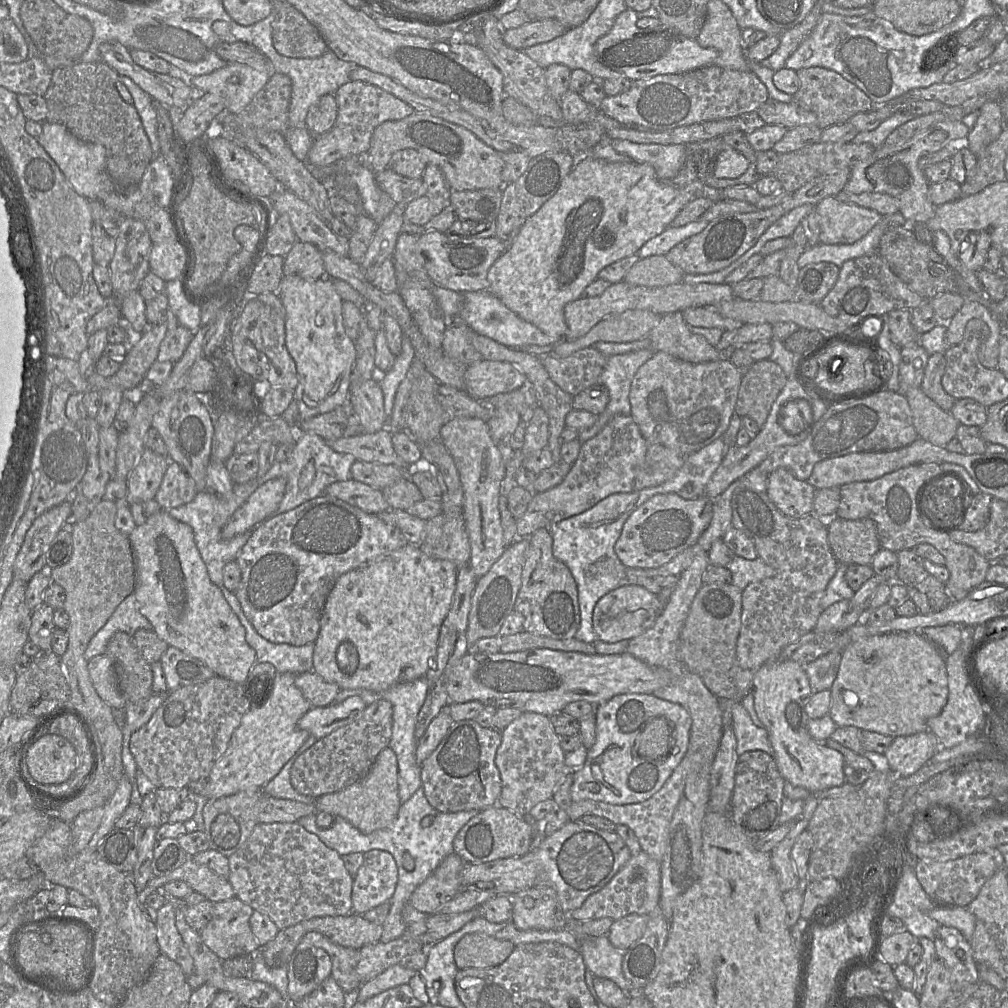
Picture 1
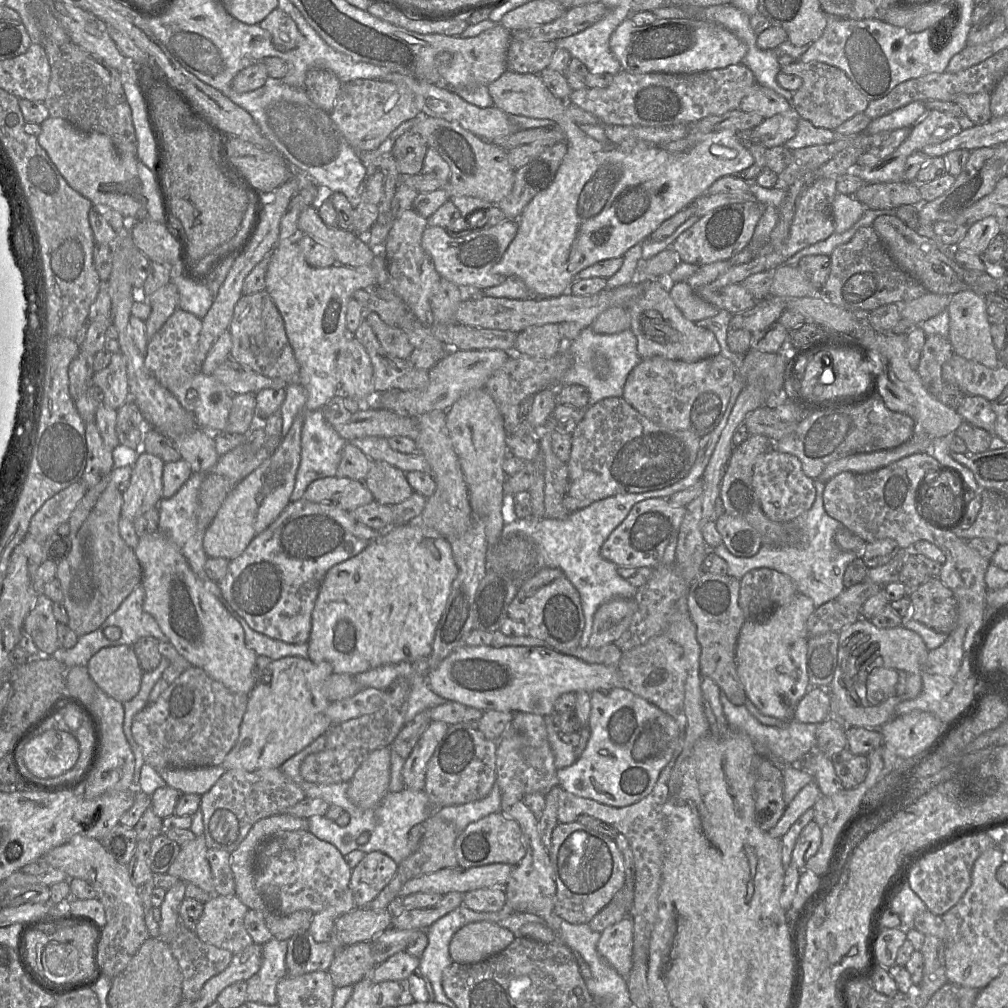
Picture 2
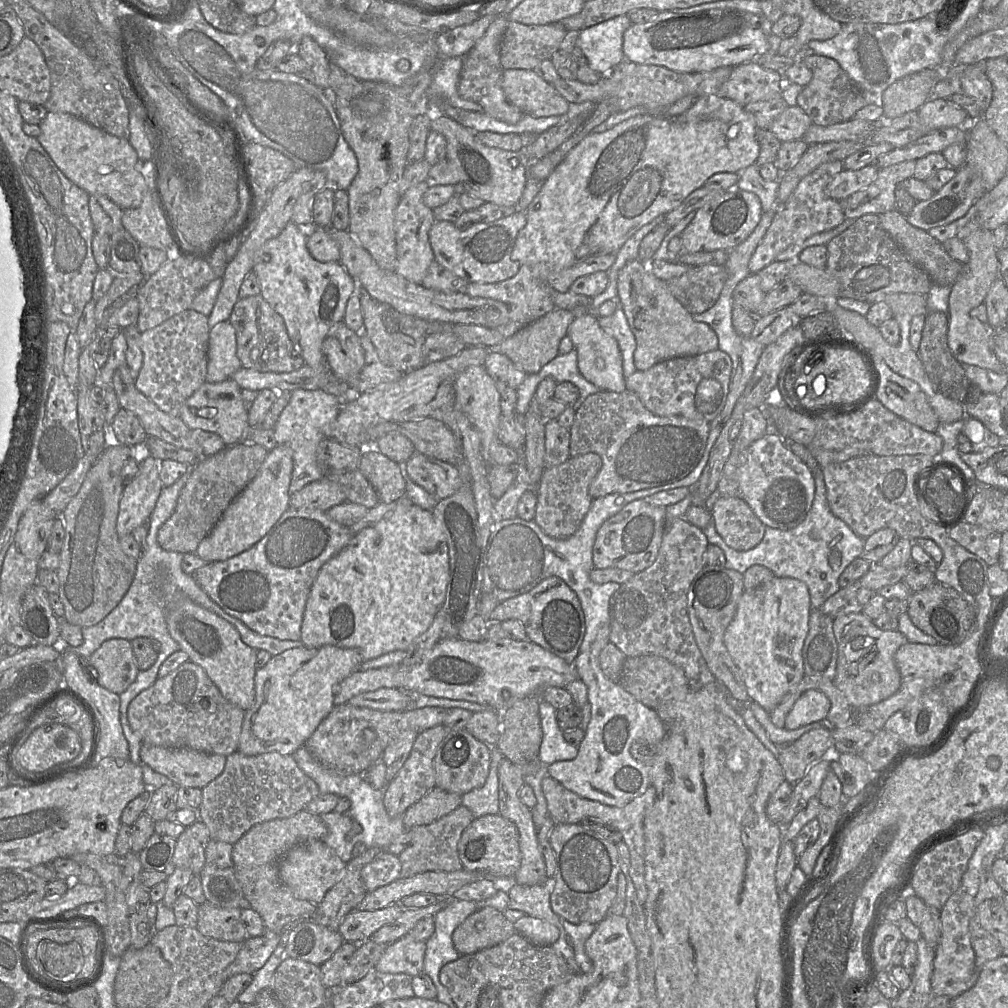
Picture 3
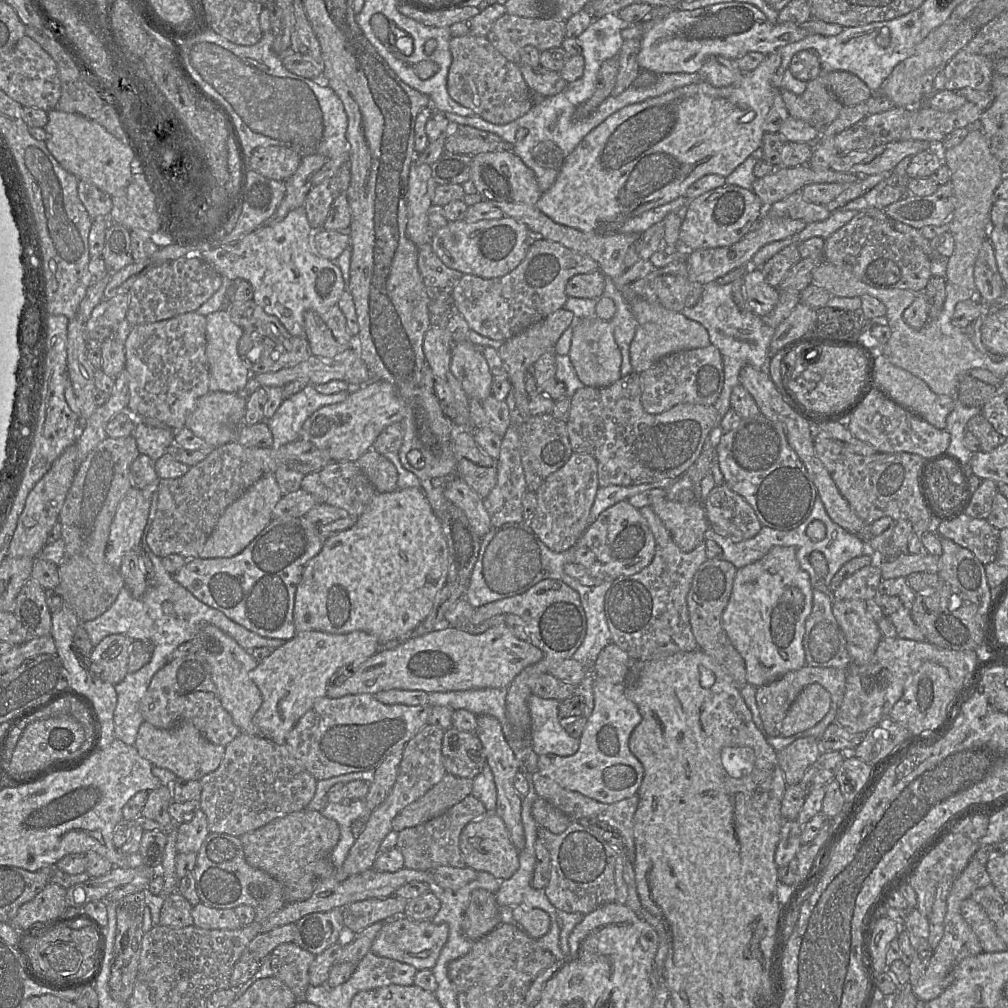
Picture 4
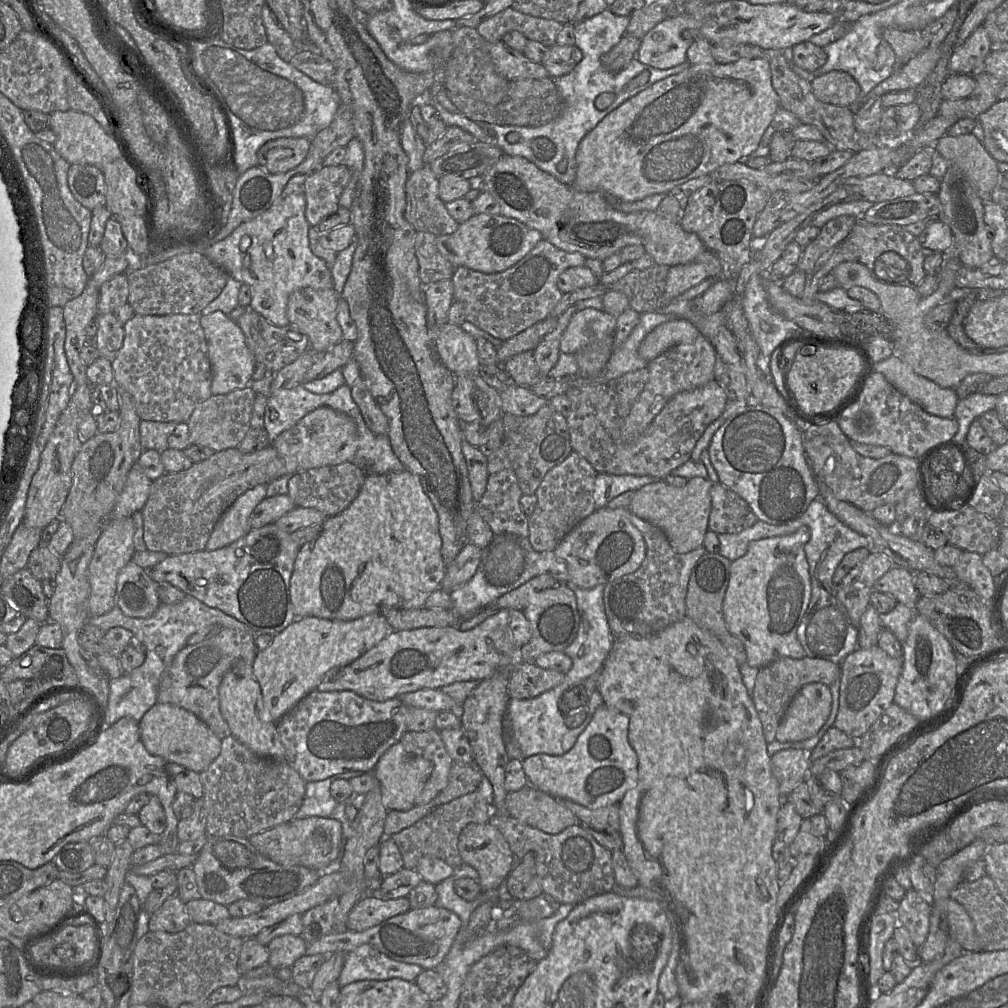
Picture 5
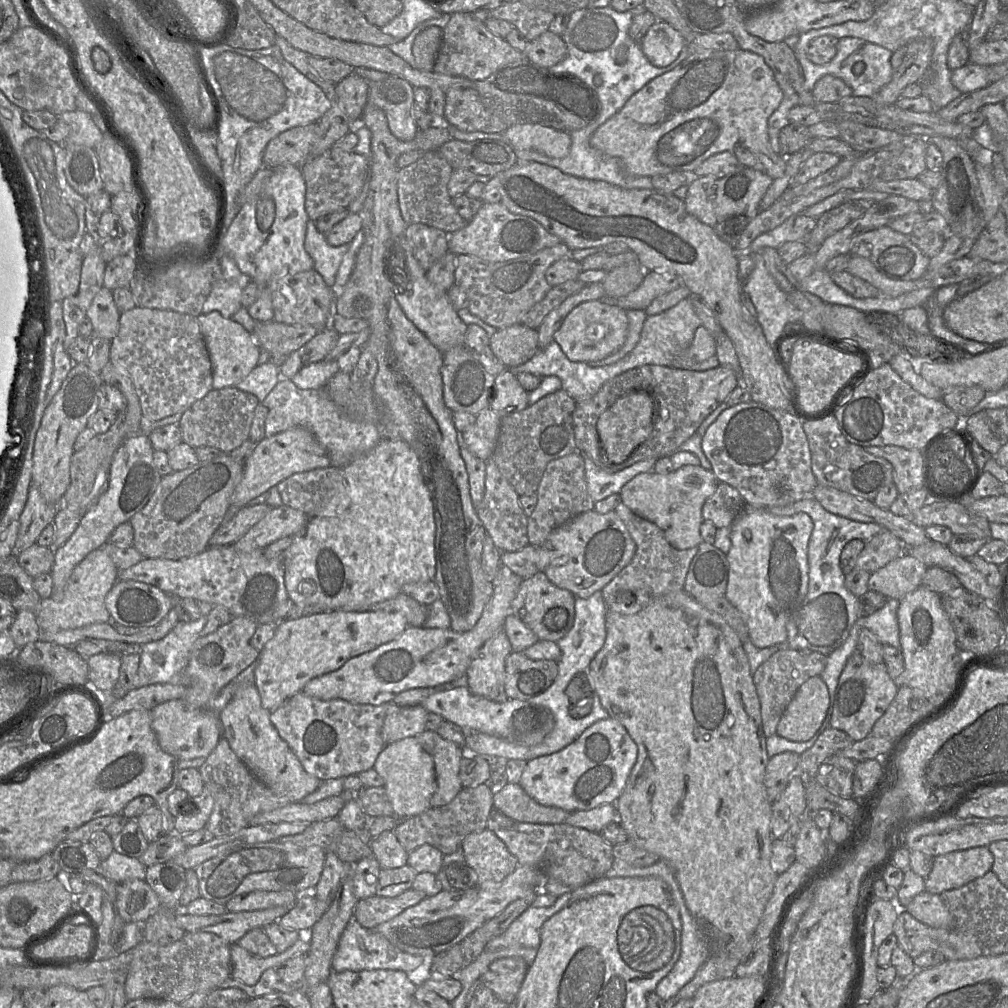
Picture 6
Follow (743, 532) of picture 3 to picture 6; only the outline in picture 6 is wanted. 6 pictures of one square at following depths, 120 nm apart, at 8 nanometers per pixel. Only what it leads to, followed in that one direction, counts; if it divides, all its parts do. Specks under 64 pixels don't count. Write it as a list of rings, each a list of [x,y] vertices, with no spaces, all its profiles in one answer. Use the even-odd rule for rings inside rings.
[[[719,482],[715,493],[705,501],[702,516],[716,528],[730,527],[744,507],[740,493],[731,485]]]

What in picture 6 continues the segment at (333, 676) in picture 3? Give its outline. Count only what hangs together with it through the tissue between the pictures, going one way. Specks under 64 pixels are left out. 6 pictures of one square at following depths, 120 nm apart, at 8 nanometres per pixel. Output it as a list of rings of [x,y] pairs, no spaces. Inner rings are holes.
[[[325,611],[277,623],[273,638],[259,653],[259,663],[254,671],[254,684],[260,694],[262,706],[270,712],[275,710],[287,699],[302,692],[303,687],[311,679],[333,672],[351,658],[397,638],[408,626],[403,614],[388,611]]]

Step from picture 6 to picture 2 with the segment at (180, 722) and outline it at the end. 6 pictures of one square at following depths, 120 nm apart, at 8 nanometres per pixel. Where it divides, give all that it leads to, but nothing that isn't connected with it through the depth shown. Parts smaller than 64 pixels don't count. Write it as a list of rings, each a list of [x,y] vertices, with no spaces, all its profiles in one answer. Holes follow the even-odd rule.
[[[222,765],[197,767],[192,769],[165,769],[157,771],[168,786],[181,790],[184,794],[207,793],[225,773]]]

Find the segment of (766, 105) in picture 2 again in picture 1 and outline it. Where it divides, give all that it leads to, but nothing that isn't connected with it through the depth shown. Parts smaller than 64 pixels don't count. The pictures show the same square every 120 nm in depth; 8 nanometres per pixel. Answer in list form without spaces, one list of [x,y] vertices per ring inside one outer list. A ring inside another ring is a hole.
[[[769,99],[757,108],[755,114],[765,124],[780,125],[787,129],[817,125],[817,117],[813,112],[804,110],[793,102],[785,103]]]

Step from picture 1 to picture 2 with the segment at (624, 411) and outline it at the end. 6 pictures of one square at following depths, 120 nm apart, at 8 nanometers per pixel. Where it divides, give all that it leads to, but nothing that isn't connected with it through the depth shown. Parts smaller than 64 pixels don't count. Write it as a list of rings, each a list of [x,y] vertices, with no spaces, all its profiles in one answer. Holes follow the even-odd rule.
[[[591,326],[580,332],[579,336],[571,342],[567,354],[572,358],[572,365],[562,376],[558,383],[553,384],[554,389],[567,385],[579,385],[589,391],[589,401],[586,408],[578,411],[586,411],[589,407],[606,398],[623,397],[623,390],[629,373],[641,362],[637,351],[637,339],[630,329],[616,334],[598,334]],[[595,354],[602,354],[607,358],[608,366],[606,374],[596,373],[592,369],[591,360]]]

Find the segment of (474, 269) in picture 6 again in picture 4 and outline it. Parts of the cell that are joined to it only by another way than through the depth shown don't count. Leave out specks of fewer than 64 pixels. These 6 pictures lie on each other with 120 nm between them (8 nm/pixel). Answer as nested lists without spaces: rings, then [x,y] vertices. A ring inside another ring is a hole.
[[[536,238],[524,259],[510,273],[490,279],[464,274],[450,293],[455,310],[464,317],[469,329],[504,342],[562,309],[568,298],[565,288],[573,276],[598,269],[598,263],[590,256],[575,252],[560,243]]]

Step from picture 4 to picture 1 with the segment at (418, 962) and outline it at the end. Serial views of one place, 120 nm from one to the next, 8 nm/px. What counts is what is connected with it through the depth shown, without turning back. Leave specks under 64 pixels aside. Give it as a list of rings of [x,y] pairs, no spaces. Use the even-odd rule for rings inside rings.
[[[401,964],[393,965],[361,985],[357,1002],[364,1002],[383,991],[402,984],[408,984],[415,973],[416,971],[406,969]]]

